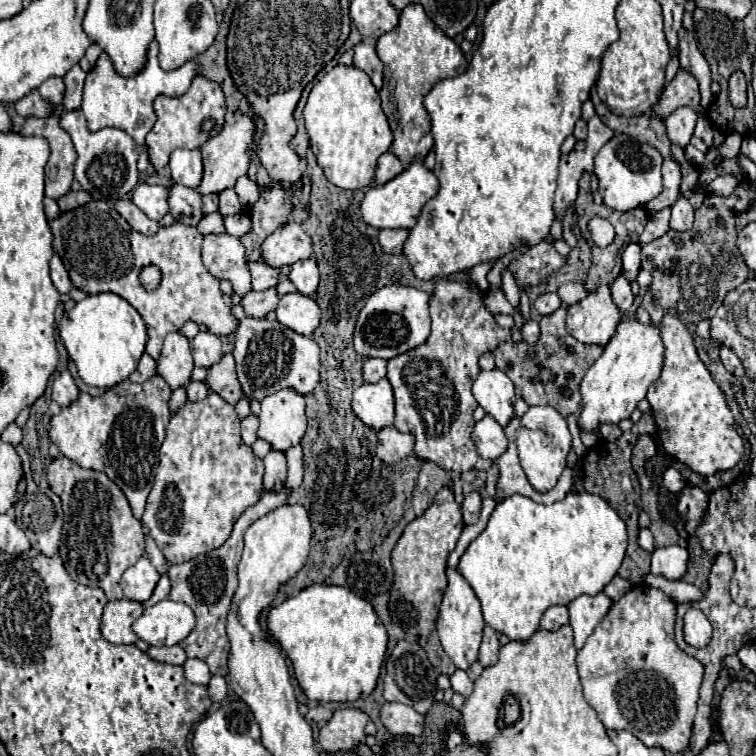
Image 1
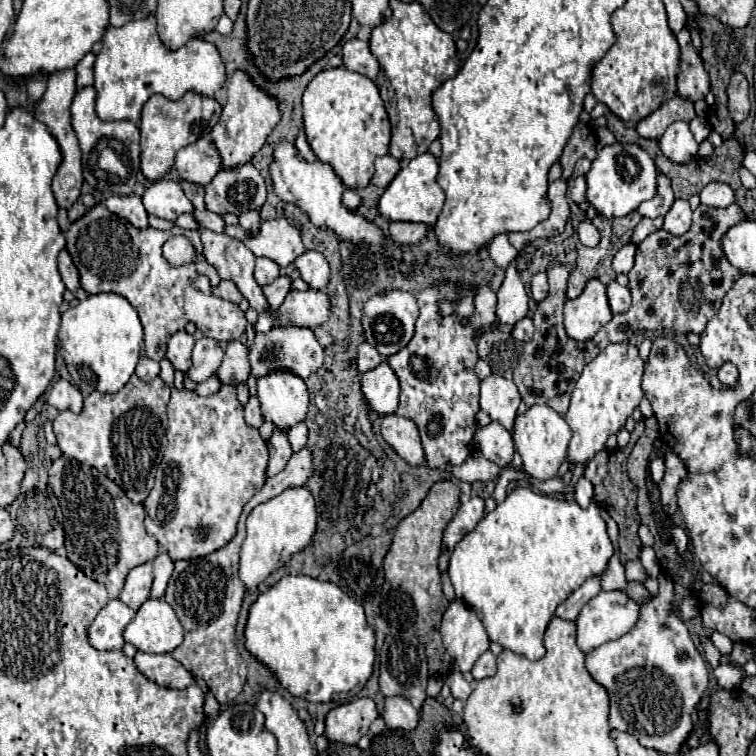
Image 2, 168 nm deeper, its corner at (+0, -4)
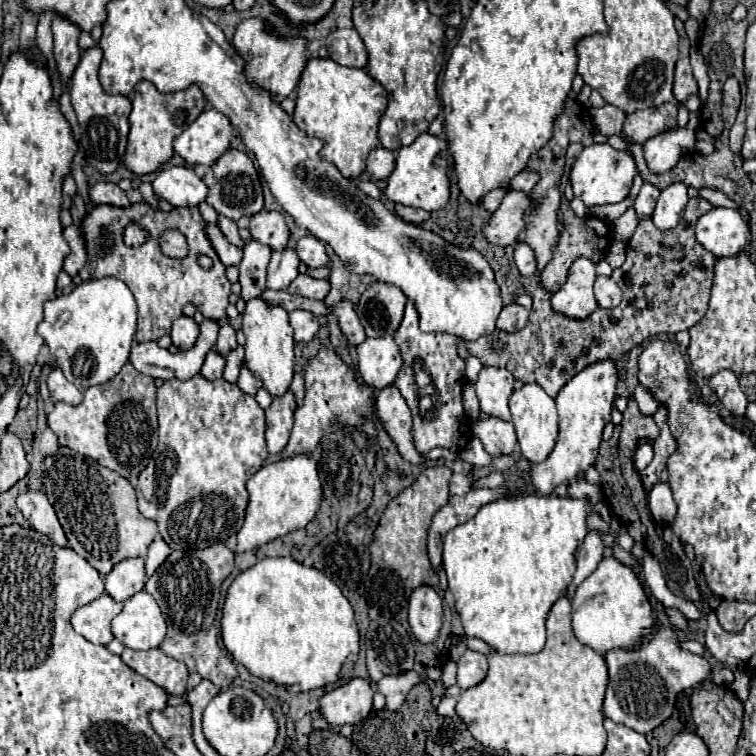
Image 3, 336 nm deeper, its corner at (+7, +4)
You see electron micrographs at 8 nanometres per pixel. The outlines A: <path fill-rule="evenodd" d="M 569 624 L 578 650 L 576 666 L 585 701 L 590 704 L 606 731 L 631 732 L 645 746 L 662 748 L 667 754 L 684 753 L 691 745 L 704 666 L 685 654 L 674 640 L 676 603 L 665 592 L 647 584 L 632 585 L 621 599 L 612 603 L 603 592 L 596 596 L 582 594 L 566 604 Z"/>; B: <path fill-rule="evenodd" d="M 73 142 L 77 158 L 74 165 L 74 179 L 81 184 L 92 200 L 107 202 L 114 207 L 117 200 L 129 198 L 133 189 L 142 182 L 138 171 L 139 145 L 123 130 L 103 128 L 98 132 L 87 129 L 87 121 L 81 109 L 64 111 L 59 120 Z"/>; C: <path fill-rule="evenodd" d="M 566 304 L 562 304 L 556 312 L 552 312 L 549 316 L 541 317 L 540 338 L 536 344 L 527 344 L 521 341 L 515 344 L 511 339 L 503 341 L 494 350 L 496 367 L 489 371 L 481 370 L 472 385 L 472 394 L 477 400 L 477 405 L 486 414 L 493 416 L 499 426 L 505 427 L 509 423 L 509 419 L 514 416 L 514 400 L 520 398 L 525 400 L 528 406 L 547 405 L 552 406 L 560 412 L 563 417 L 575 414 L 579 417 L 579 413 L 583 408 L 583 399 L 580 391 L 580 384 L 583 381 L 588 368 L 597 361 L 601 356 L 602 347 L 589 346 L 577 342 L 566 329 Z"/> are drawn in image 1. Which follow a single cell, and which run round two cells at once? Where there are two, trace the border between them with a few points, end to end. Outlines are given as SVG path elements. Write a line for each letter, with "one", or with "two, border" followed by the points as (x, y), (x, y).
A: two, border (612, 603), (595, 627), (578, 651)
B: one
C: two, border (495, 367), (498, 367), (513, 384), (517, 397)

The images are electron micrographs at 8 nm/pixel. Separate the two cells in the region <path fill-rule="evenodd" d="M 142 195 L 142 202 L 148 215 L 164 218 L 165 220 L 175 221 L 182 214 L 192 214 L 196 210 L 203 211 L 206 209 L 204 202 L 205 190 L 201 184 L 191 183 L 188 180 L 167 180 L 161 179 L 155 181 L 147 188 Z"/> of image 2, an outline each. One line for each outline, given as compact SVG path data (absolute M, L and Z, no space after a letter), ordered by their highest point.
M161 179L155 181L142 195L142 202L148 215L175 221L182 214L195 211L193 203L187 198L182 185L177 180Z
M180 180L180 184L182 185L183 191L187 195L187 198L191 200L193 203L193 207L196 210L203 211L206 209L206 204L204 202L205 190L204 186L201 184L191 183L188 180Z

